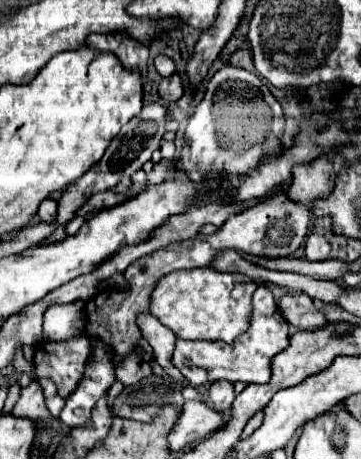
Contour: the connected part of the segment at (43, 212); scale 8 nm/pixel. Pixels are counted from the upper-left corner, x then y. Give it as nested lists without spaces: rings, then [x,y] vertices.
[[[44,199],[40,209],[38,209],[38,217],[44,221],[44,223],[52,223],[54,217],[56,217],[56,207],[58,203],[54,199]]]

